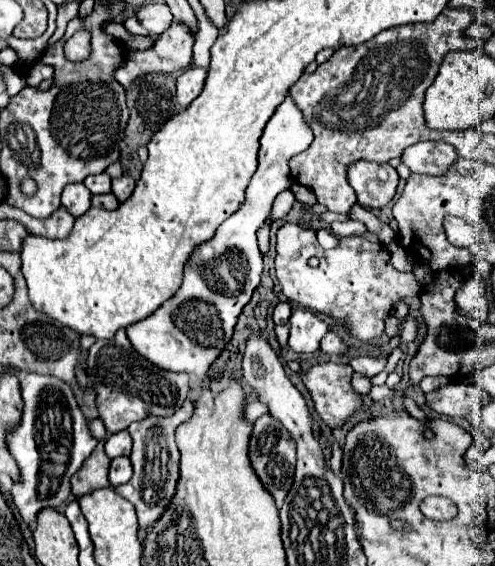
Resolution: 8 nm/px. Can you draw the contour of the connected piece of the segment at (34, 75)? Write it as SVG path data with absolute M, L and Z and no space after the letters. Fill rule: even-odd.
M36 61L36 65L32 65L32 69L28 69L28 77L26 77L26 83L30 87L36 87L38 83L42 83L45 79L50 79L54 75L54 68L40 61Z

